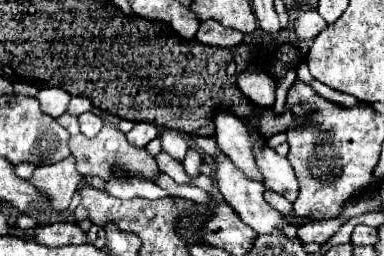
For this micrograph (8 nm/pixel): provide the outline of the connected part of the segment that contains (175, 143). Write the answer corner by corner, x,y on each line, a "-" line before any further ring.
165,130
165,132
159,134
159,140
161,140
161,150
167,152
173,160
181,162
185,158
185,152
189,148
189,142
187,142
187,138
181,132

